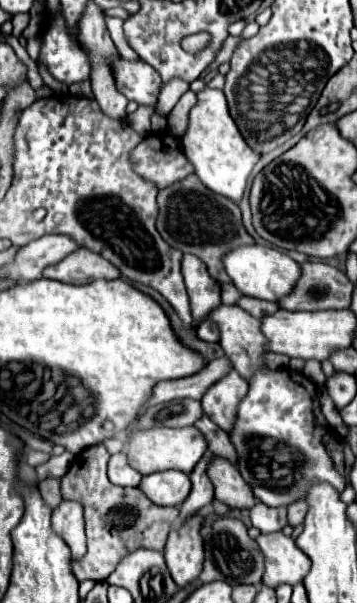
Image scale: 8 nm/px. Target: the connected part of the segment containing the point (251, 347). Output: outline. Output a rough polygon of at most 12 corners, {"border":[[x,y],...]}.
{"border":[[238,305],[206,315],[226,357],[250,379],[262,365],[260,321]]}

